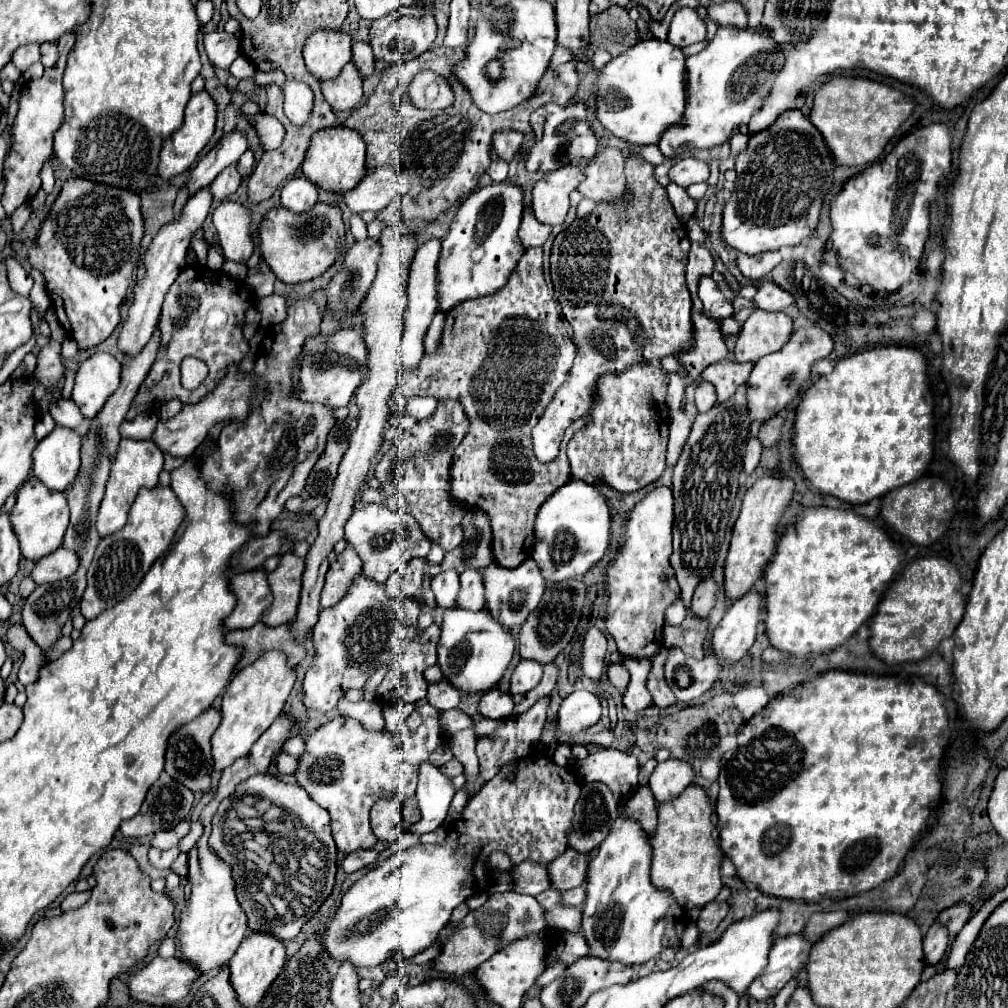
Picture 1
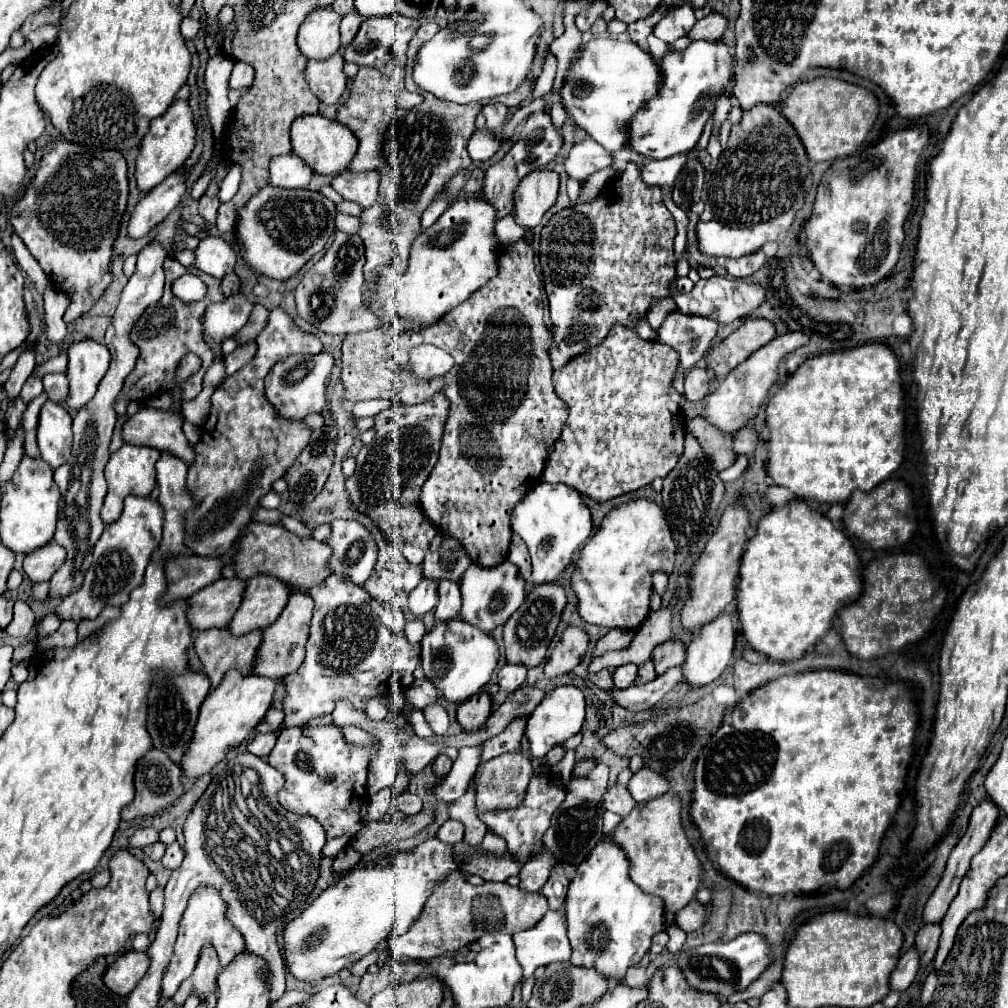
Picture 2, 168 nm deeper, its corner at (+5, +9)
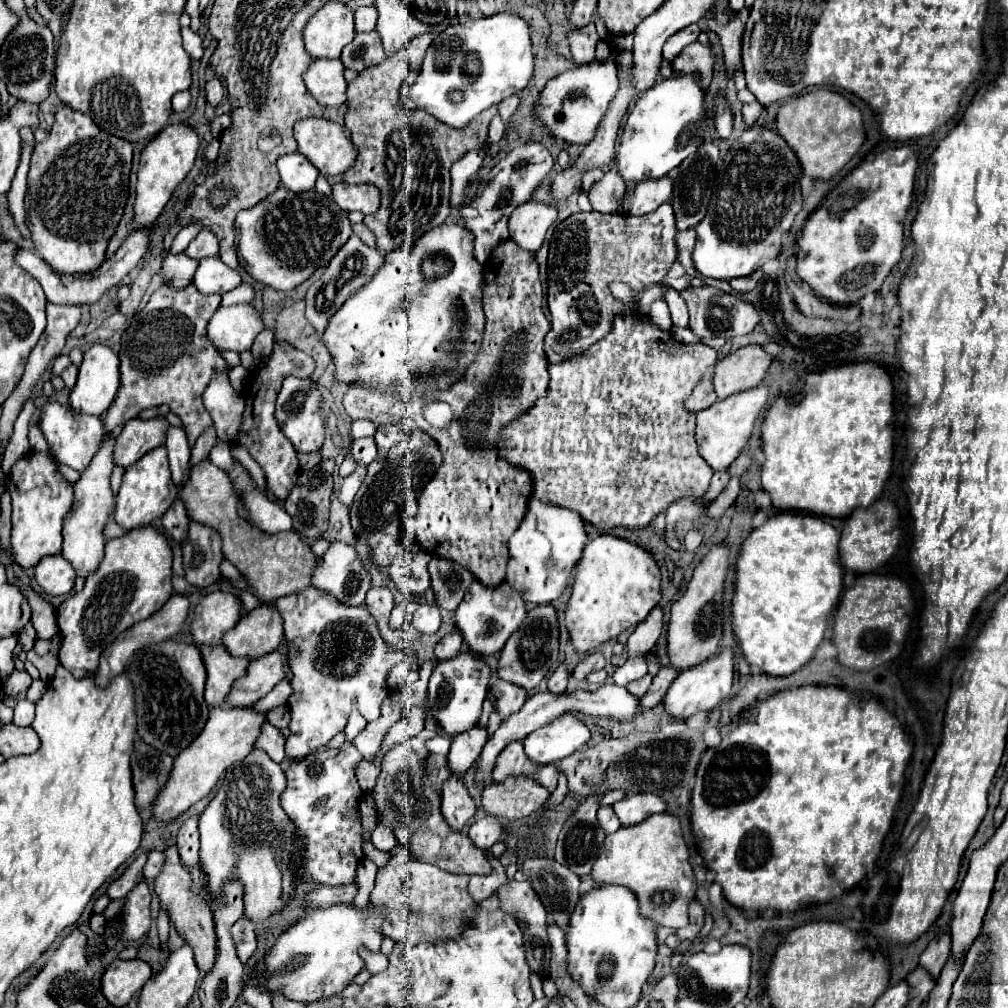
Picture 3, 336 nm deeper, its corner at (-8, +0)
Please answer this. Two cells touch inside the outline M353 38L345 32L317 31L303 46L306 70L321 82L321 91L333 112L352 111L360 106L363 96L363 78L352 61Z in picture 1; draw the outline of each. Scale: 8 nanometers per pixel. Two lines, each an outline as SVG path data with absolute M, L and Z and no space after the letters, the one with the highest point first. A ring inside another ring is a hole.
M317 31L303 46L306 70L319 82L332 81L352 61L353 38L345 32Z
M354 61L348 62L332 81L321 82L321 91L333 112L352 111L360 106L363 80Z

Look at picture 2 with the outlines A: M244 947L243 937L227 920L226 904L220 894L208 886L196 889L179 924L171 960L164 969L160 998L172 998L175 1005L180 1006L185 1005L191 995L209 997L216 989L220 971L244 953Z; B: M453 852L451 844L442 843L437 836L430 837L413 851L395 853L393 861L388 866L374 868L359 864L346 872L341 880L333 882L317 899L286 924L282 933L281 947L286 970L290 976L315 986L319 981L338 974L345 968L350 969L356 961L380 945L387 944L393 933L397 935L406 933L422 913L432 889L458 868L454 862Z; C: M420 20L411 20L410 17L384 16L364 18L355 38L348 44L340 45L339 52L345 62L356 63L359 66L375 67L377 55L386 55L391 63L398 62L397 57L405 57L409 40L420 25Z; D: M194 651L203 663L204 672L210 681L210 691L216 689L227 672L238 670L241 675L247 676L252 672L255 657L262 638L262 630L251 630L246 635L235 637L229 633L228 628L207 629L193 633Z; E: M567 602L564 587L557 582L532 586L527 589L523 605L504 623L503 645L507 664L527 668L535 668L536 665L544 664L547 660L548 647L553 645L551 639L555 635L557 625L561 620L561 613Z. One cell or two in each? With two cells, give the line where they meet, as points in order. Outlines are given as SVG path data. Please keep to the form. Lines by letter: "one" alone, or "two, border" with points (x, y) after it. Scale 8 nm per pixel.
A: two, border (222, 968), (212, 945), (206, 943), (199, 950), (194, 969), (180, 983), (172, 998)
B: one
C: one
D: one
E: one

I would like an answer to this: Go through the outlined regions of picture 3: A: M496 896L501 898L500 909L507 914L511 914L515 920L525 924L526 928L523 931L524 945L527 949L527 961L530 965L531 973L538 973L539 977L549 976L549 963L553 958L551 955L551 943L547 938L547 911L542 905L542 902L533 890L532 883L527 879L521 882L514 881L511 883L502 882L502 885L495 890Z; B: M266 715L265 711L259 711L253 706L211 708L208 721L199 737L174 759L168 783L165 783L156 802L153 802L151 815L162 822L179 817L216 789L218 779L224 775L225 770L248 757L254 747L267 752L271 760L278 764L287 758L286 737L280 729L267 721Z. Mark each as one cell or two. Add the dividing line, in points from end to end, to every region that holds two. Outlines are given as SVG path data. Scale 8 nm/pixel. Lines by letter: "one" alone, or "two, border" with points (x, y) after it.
A: one
B: two, border (267, 721), (261, 727), (255, 746)

